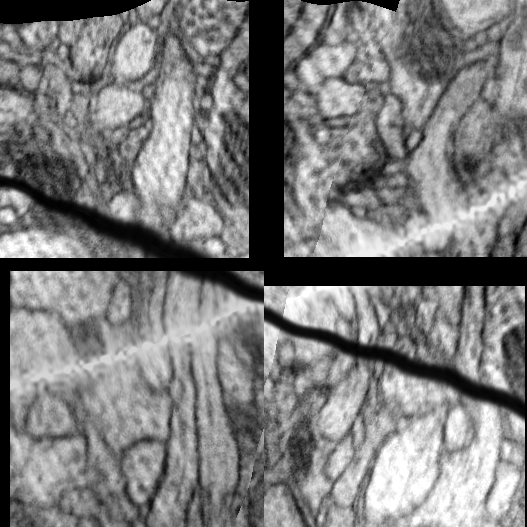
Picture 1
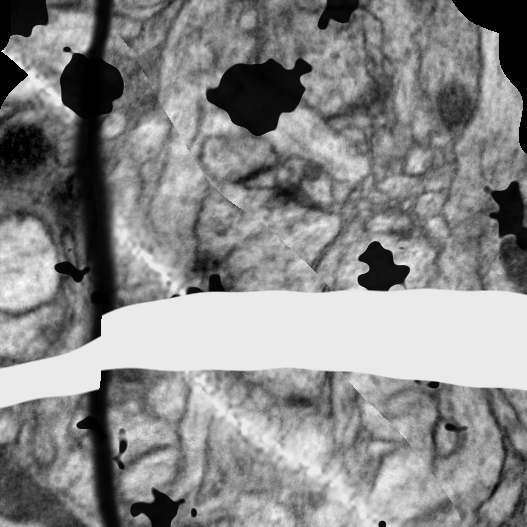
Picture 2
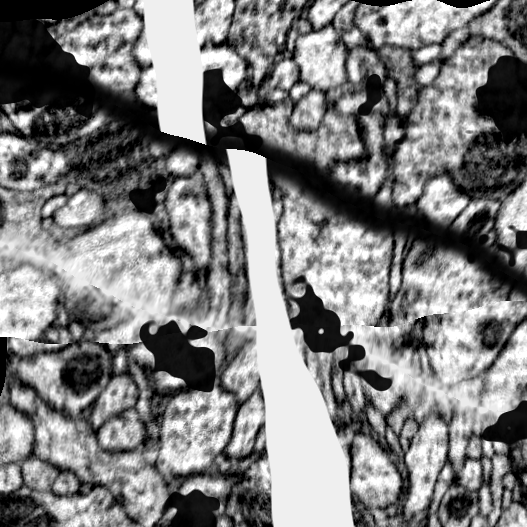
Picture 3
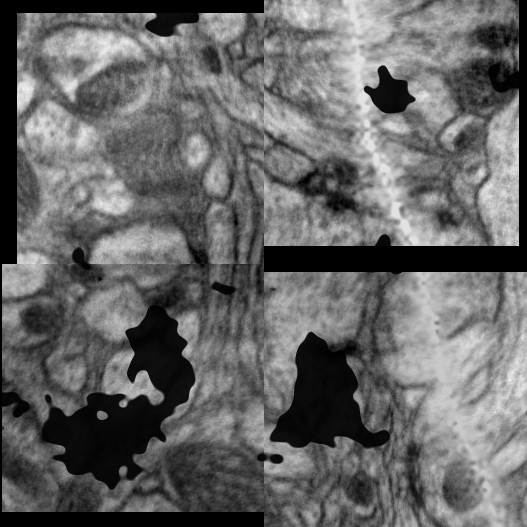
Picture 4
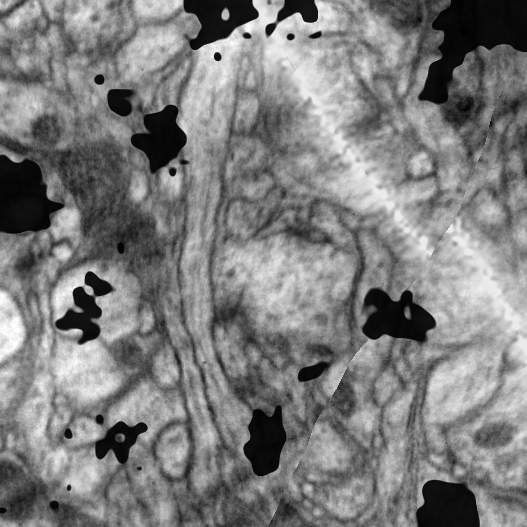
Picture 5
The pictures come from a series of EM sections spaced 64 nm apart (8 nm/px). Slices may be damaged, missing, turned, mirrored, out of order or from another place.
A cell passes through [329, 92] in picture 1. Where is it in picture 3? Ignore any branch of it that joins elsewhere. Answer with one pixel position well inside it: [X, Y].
[323, 58]

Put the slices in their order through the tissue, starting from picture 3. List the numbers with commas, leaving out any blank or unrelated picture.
3, 4, 2, 5, 1

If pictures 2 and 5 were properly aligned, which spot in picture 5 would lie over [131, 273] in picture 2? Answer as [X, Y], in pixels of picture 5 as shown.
[145, 322]

